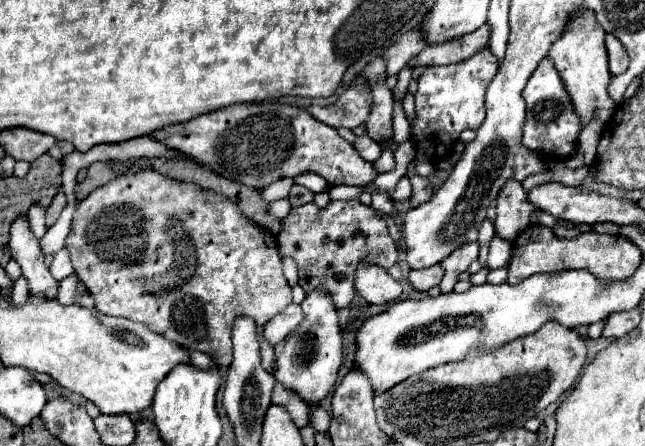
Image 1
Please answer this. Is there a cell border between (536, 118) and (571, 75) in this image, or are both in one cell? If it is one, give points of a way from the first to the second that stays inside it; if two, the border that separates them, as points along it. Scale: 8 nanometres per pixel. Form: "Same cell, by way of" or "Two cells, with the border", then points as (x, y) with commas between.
Two cells, with the border (548, 57), (553, 61), (565, 90), (568, 92), (571, 104), (579, 117), (580, 129)

